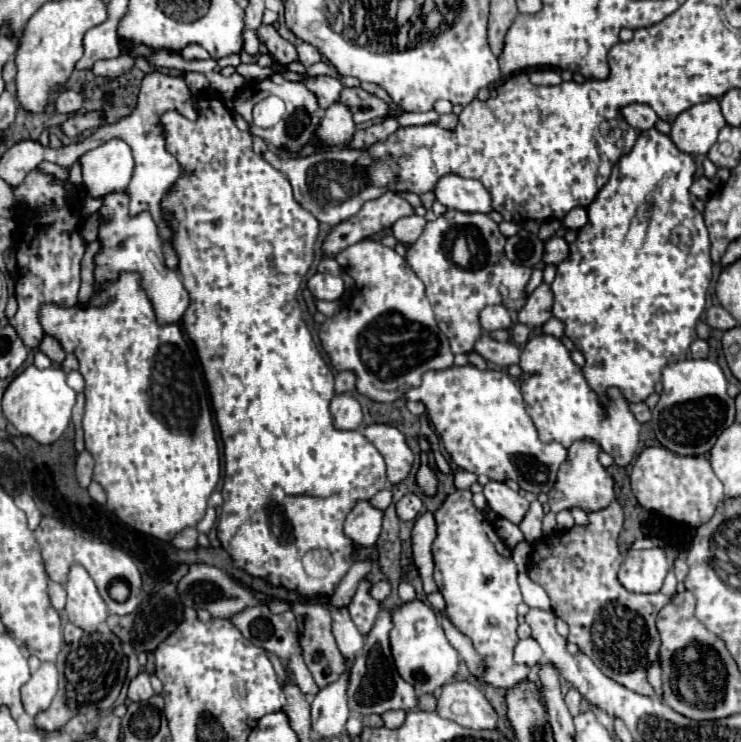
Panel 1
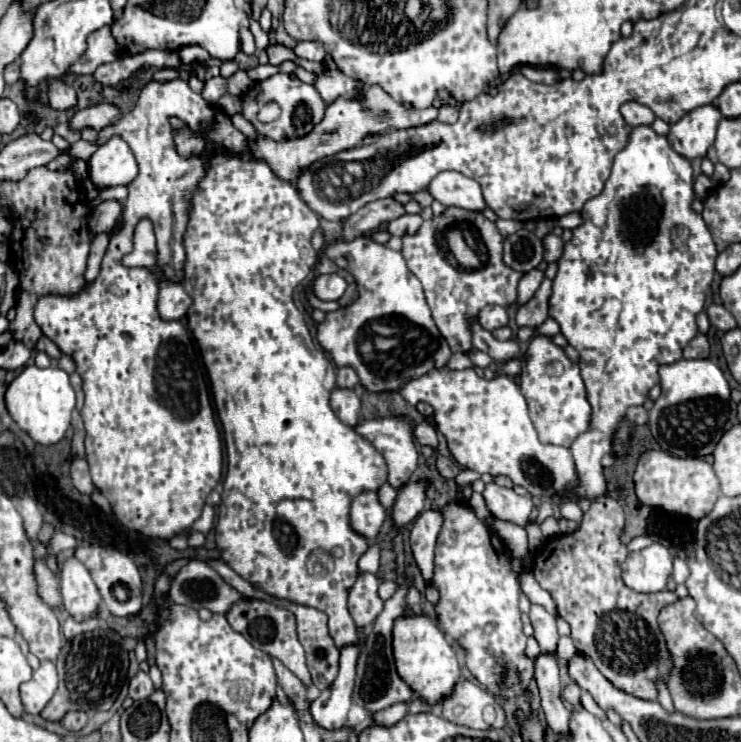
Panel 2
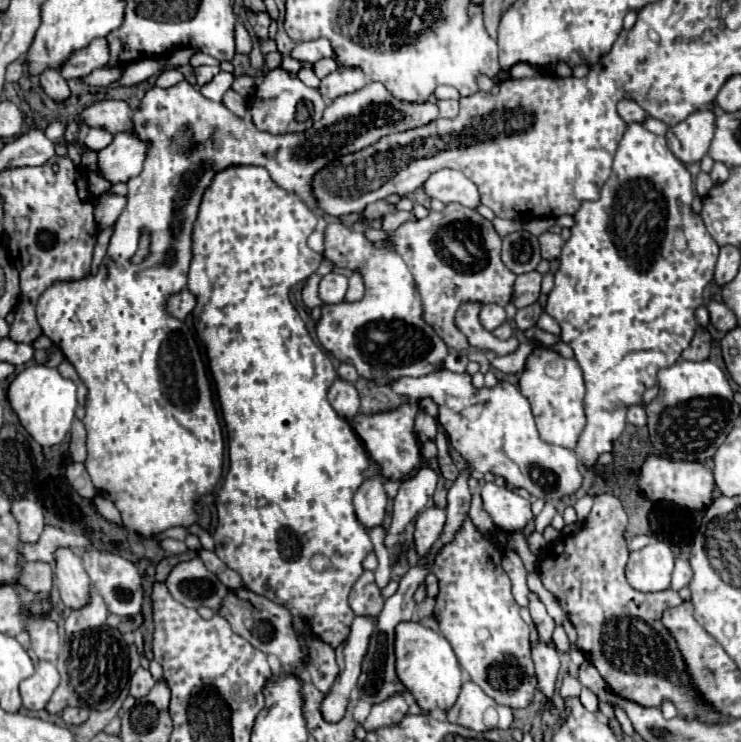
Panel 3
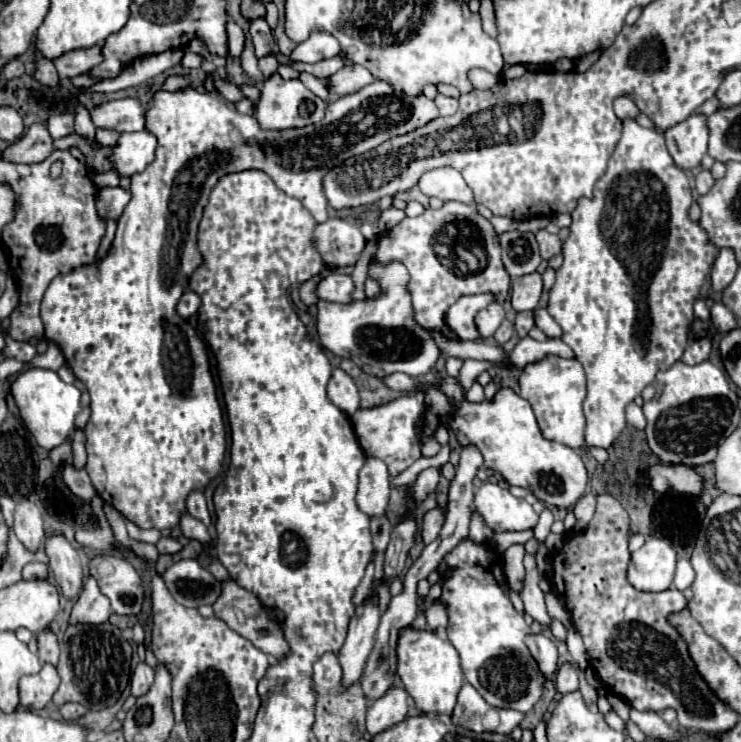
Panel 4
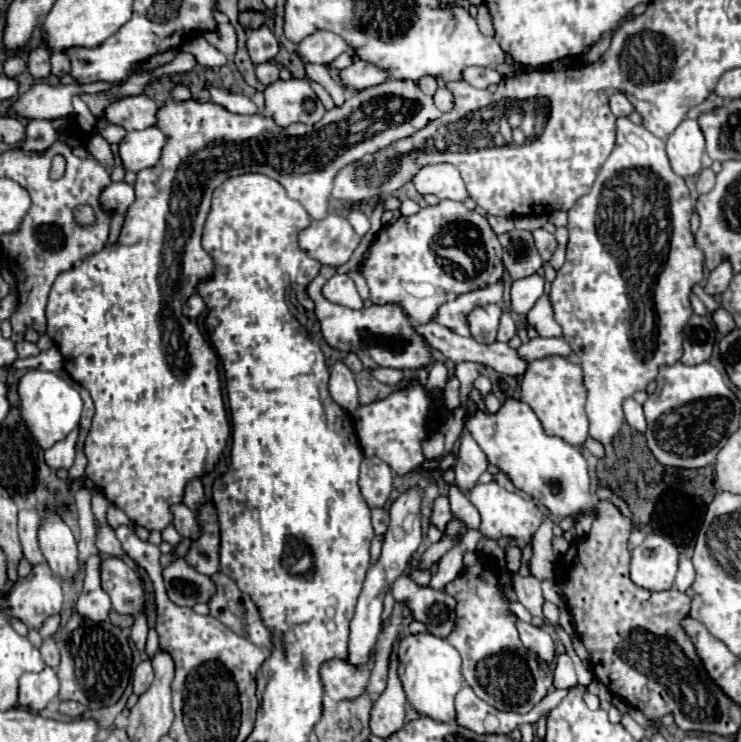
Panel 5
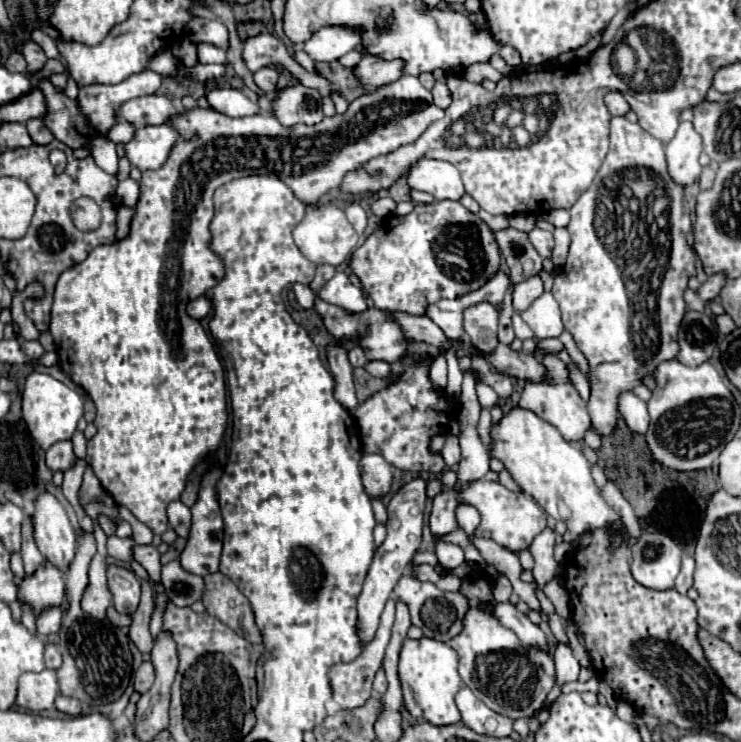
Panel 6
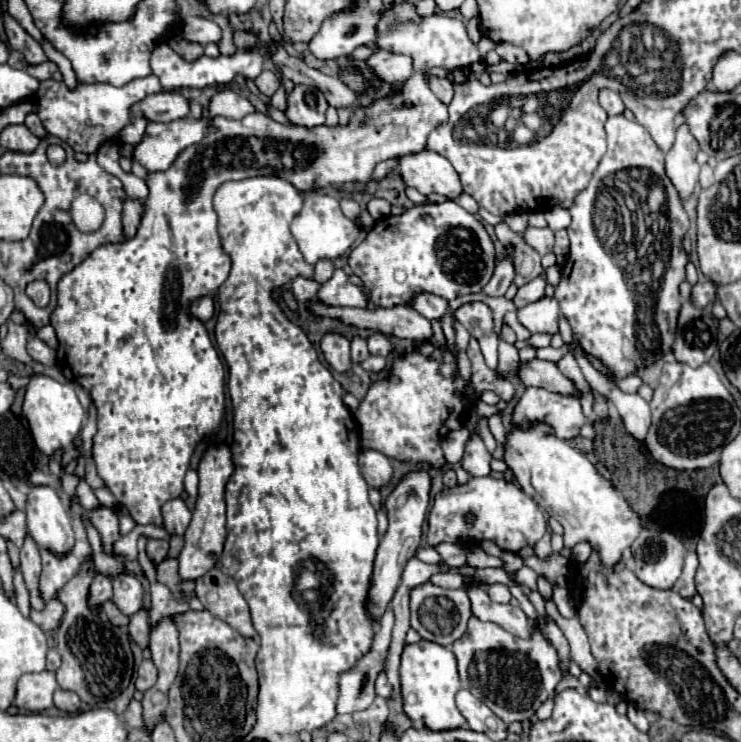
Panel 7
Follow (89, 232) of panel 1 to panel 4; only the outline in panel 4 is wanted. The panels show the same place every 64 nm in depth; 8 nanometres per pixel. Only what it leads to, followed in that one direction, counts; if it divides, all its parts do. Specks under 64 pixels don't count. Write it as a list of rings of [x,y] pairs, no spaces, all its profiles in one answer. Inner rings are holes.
[[[102,188],[98,192],[96,208],[104,220],[118,220],[124,206],[130,202],[130,192],[122,188]]]

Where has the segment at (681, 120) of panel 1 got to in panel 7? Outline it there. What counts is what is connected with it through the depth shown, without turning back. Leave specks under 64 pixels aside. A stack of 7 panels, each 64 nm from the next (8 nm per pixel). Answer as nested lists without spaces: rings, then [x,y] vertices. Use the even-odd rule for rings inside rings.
[[[682,124],[676,130],[676,140],[670,152],[666,152],[666,176],[672,180],[682,200],[686,200],[698,184],[698,174],[700,174],[700,166],[696,162],[698,150],[700,150],[698,140],[694,140],[686,124]]]

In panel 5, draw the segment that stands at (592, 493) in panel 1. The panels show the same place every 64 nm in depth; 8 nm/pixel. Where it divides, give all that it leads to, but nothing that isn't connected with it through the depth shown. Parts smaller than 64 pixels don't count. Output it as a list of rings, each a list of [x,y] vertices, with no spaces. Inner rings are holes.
[[[618,118],[618,138],[616,138],[616,146],[614,146],[612,154],[608,156],[606,164],[598,172],[590,194],[582,196],[574,204],[574,208],[568,212],[568,216],[570,216],[570,220],[568,220],[570,238],[568,238],[568,244],[566,244],[566,262],[556,272],[556,280],[552,282],[552,288],[550,288],[552,312],[554,312],[556,322],[564,330],[562,338],[570,344],[570,348],[578,356],[578,362],[584,368],[584,386],[588,390],[586,414],[588,414],[588,422],[590,422],[588,436],[594,438],[600,444],[612,442],[614,436],[620,432],[620,428],[624,424],[622,402],[626,398],[630,398],[634,392],[644,390],[648,386],[648,382],[652,382],[656,378],[660,366],[676,364],[680,360],[680,356],[682,356],[682,328],[686,326],[686,320],[690,320],[690,316],[694,314],[692,306],[690,306],[690,294],[692,294],[692,288],[704,276],[704,252],[696,246],[694,234],[690,230],[690,214],[692,214],[692,210],[694,210],[694,206],[692,206],[692,200],[690,200],[688,186],[686,186],[682,176],[672,172],[668,156],[666,156],[666,150],[664,150],[664,142],[658,136],[654,136],[652,132],[648,132],[644,126],[638,126],[638,124],[630,122],[630,118]]]

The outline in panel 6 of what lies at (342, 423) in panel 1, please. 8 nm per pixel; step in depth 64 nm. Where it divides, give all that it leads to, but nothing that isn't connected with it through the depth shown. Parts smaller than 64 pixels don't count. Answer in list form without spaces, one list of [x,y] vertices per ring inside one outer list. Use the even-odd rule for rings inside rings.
[[[342,346],[328,348],[328,360],[330,360],[330,372],[334,376],[334,398],[346,410],[354,412],[358,406],[358,399],[353,381],[353,368],[346,356],[346,350]]]

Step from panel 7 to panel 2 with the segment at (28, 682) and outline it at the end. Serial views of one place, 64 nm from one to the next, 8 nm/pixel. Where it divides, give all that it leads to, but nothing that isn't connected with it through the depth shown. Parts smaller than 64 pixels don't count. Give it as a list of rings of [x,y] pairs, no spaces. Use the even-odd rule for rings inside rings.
[[[42,662],[28,682],[20,686],[24,712],[40,714],[58,688],[58,672],[52,662]]]

